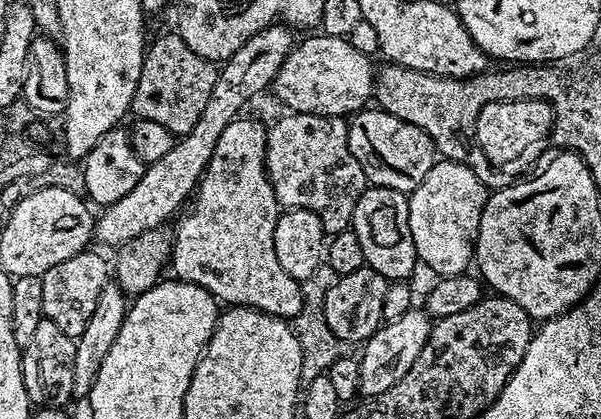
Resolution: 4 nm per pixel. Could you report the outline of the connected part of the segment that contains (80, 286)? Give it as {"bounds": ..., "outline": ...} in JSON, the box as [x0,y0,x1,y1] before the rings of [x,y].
{"bounds":[42,252,109,339],"outline":[[[91,252],[75,254],[72,258],[51,267],[42,276],[44,318],[57,323],[57,327],[61,327],[65,335],[76,339],[85,331],[85,323],[89,323],[89,317],[96,310],[97,301],[101,299],[101,291],[109,284],[109,261],[101,254]]]}

